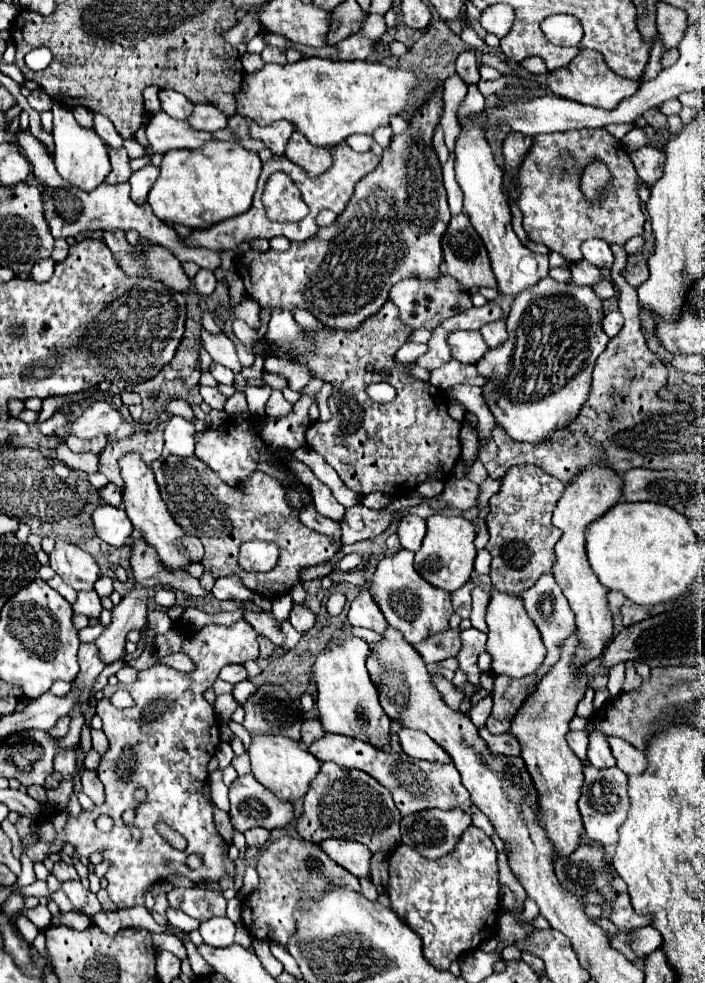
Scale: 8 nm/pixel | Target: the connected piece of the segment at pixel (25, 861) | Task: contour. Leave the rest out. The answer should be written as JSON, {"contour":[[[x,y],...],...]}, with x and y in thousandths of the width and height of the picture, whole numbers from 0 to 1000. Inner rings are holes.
{"contour":[[[31,866],[31,888],[26,892],[26,902],[37,902],[37,900],[45,900],[51,896],[51,890],[48,890],[48,884],[45,884],[45,876],[40,874],[40,870]]]}

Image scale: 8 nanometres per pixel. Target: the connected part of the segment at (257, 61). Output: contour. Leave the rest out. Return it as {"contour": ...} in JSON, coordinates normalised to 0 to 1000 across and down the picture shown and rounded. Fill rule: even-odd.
{"contour":[[[346,54],[343,56],[343,66],[346,66],[349,74],[357,74],[357,72],[366,72],[366,70],[374,68],[369,56],[363,56],[363,54]]]}

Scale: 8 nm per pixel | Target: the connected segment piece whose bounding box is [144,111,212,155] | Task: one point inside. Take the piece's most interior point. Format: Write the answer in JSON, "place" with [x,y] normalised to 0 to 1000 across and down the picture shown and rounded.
{"place":[231,135]}

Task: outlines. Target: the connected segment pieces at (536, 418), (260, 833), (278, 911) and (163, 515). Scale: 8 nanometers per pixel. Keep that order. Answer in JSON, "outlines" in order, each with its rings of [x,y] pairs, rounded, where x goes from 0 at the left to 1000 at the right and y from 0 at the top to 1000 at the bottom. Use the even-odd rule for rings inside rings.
{"outlines":[[[[774,282],[729,304],[723,320],[718,322],[721,347],[704,355],[695,355],[675,369],[678,377],[695,386],[695,390],[689,390],[684,396],[687,406],[698,422],[704,424],[704,430],[712,432],[729,449],[746,449],[757,453],[769,451],[789,436],[803,434],[809,426],[820,422],[837,400],[843,369],[865,347],[862,341],[854,337],[854,325],[854,306],[834,290],[820,292],[809,288],[791,288],[783,282]]],[[[352,843],[349,847],[346,847],[346,851],[349,851],[349,858],[352,860],[363,860],[363,862],[372,862],[380,854],[383,854],[383,845],[380,843]]],[[[397,851],[394,856],[372,864],[363,886],[369,890],[369,904],[343,917],[343,937],[357,953],[374,957],[394,957],[403,963],[417,949],[417,927],[423,923],[423,915],[448,915],[457,906],[474,902],[511,906],[508,892],[496,890],[491,884],[482,884],[465,870],[457,868],[448,858],[417,851]]],[[[179,461],[176,465],[170,465],[167,473],[170,473],[173,487],[176,487],[173,508],[179,514],[179,524],[184,526],[190,538],[201,546],[207,546],[210,552],[216,552],[221,556],[230,573],[235,573],[235,577],[241,577],[241,579],[261,581],[261,575],[267,575],[272,571],[284,571],[287,569],[284,548],[264,544],[264,540],[258,540],[258,536],[252,536],[247,532],[247,528],[244,528],[244,524],[241,524],[241,520],[224,499],[224,491],[218,487],[213,473],[207,473],[196,461]]]]}

